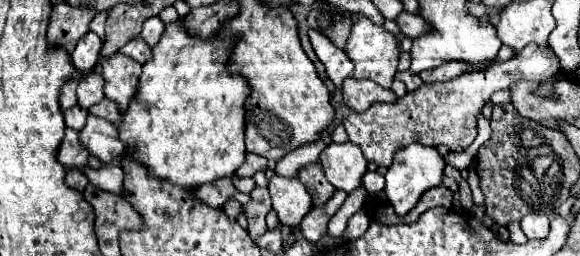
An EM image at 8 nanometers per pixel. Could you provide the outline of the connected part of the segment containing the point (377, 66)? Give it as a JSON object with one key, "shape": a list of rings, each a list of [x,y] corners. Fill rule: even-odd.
{"shape":[[[358,19],[352,27],[346,55],[354,63],[356,79],[372,79],[382,87],[390,87],[398,67],[398,39],[384,27]]]}

